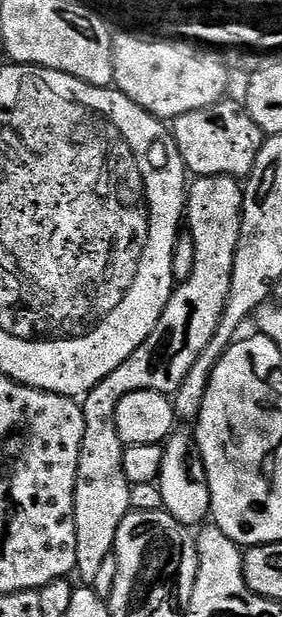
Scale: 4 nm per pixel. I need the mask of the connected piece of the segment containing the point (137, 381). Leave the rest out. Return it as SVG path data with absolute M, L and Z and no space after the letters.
M208 176L207 178L200 178L195 177L193 181L189 183L188 186L188 193L186 196L186 205L185 205L185 225L188 227L188 232L192 236L192 240L195 242L195 263L192 267L191 275L188 276L186 280L183 282L177 283L174 288L174 294L168 300L168 304L164 308L164 312L160 316L160 320L156 324L156 328L152 328L152 336L148 336L148 340L144 340L144 344L140 344L140 348L136 348L136 352L132 352L132 356L128 356L128 360L124 360L124 364L120 364L120 368L116 368L116 372L112 372L109 376L107 376L104 380L100 380L100 384L96 384L96 388L92 388L89 394L85 395L84 401L81 403L82 408L82 415L84 416L84 440L80 444L80 460L78 461L78 471L76 472L76 492L74 493L74 519L76 520L76 564L74 565L74 569L76 571L77 577L82 577L81 580L83 583L86 584L94 584L98 577L102 574L102 569L107 569L108 563L111 561L112 555L114 553L114 545L116 544L116 532L120 532L120 524L126 518L126 515L130 513L130 488L131 484L130 481L126 479L124 476L124 456L122 455L122 451L124 449L122 445L122 441L120 440L120 436L118 435L118 429L116 428L116 408L120 404L120 400L124 400L124 396L128 396L132 392L140 392L141 390L151 390L152 392L160 392L161 394L165 394L167 396L174 395L178 389L180 388L180 384L184 384L184 376L188 376L188 368L192 368L192 364L196 364L196 356L200 356L204 352L204 348L208 348L208 340L212 340L212 336L216 332L216 328L220 324L220 316L224 312L224 304L228 300L228 292L230 291L230 285L232 284L232 268L234 267L234 253L236 252L236 244L238 243L238 237L240 236L240 224L242 223L242 195L244 193L243 187L240 185L239 179L237 178L229 178L228 176Z

